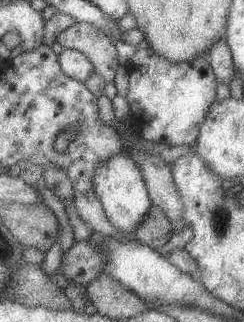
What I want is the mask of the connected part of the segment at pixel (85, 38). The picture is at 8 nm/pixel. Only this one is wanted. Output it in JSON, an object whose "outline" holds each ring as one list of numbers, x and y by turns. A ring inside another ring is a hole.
{"outline":[[73,23,57,35,57,41,63,49,83,53,93,63,95,73,99,73,105,79,105,83,113,81,115,67,119,63,115,43,109,37,105,37,99,29,95,29,89,23]]}

